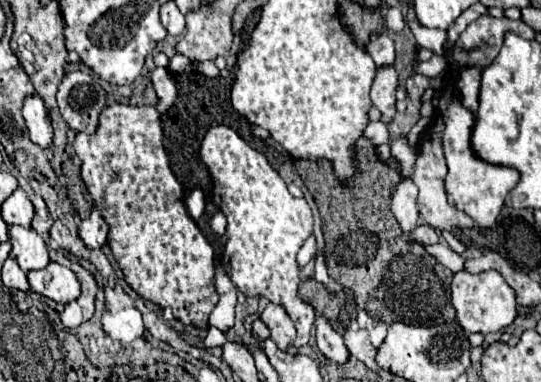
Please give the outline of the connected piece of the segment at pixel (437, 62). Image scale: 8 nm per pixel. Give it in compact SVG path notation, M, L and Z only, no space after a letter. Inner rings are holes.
M433 55L429 61L417 63L413 71L415 71L415 73L421 73L421 75L427 75L427 77L437 77L445 67L447 67L445 57L443 57L443 55Z

